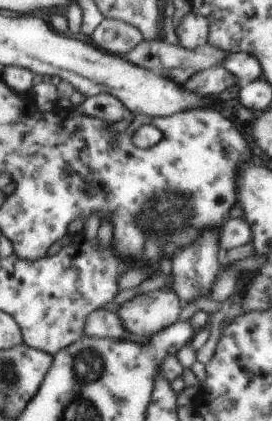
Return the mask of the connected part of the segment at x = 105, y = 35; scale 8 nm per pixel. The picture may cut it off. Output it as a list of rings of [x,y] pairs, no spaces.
[[[105,18],[92,39],[101,49],[127,57],[131,51],[143,43],[146,35],[139,27],[135,27],[127,21]]]

